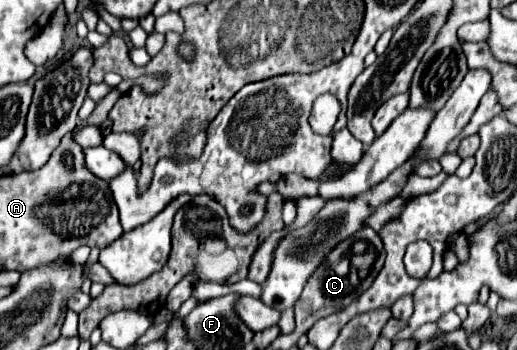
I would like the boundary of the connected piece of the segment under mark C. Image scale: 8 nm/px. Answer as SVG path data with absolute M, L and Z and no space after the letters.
M363 228L351 238L343 240L339 246L333 248L333 252L327 254L325 262L315 270L315 274L305 284L305 290L301 298L295 304L295 332L307 334L307 330L321 318L349 306L357 296L361 296L375 280L379 270L385 262L385 248L381 244L381 236L373 228Z

